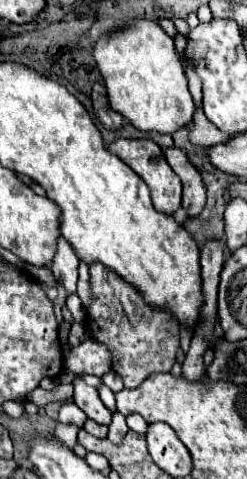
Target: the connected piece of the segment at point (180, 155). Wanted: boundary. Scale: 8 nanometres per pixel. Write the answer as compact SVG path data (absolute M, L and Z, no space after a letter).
M167 148L165 158L173 172L181 178L183 184L183 208L189 216L197 216L205 206L205 186L201 174L187 160L187 154L181 148Z

